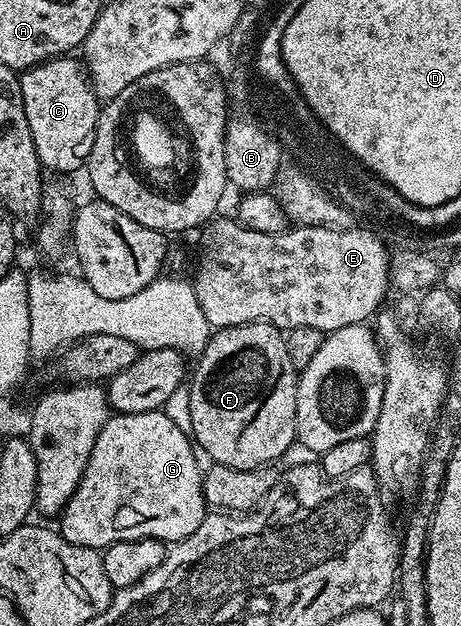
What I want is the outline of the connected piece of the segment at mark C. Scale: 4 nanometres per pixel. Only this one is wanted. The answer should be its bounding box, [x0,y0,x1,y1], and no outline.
[19,57,99,173]

